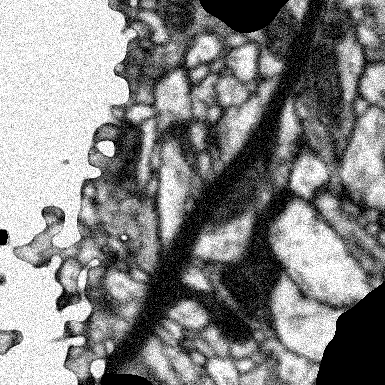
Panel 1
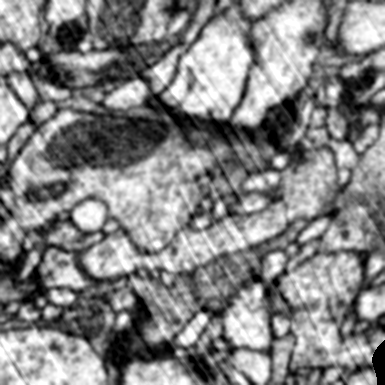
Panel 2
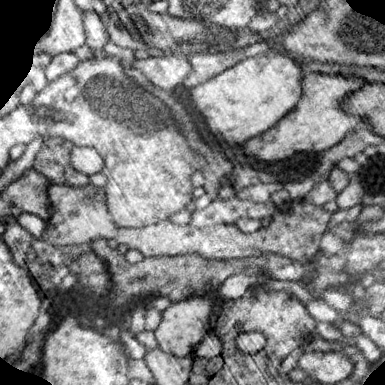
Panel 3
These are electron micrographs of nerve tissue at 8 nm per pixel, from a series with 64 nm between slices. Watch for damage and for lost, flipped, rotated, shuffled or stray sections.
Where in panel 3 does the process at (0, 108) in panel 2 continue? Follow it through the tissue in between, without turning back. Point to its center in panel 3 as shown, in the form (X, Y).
(66, 33)

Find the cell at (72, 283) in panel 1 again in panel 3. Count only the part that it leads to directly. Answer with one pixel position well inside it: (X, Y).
(210, 347)

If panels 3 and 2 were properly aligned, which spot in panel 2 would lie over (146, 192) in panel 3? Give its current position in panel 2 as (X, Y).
(157, 212)

